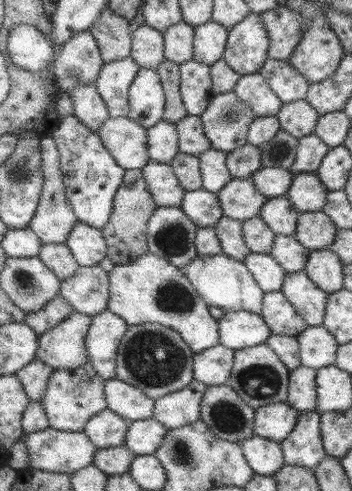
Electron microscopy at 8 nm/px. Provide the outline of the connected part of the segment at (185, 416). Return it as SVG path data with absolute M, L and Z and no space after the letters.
M195 379L184 389L161 397L156 401L154 418L169 429L201 420L202 401L208 389L209 385Z

